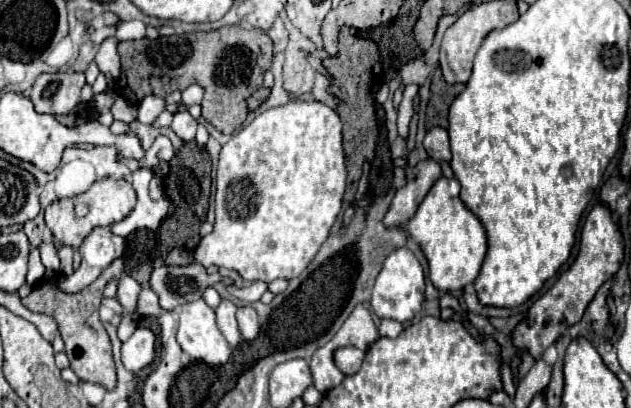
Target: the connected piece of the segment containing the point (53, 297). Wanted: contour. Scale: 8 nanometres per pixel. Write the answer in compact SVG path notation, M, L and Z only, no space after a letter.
M114 261L94 283L92 283L92 291L84 289L80 293L72 293L72 295L62 295L62 291L58 291L54 281L46 281L42 285L38 285L28 297L22 299L22 305L34 313L44 313L56 319L58 329L62 333L62 339L66 343L66 355L70 359L70 369L78 375L80 381L88 381L88 383L98 383L104 389L114 389L116 387L116 369L112 363L112 343L108 339L108 333L102 325L102 321L98 319L98 307L100 307L100 299L102 299L102 291L104 285L110 279L120 279L120 275L124 273L124 261Z

